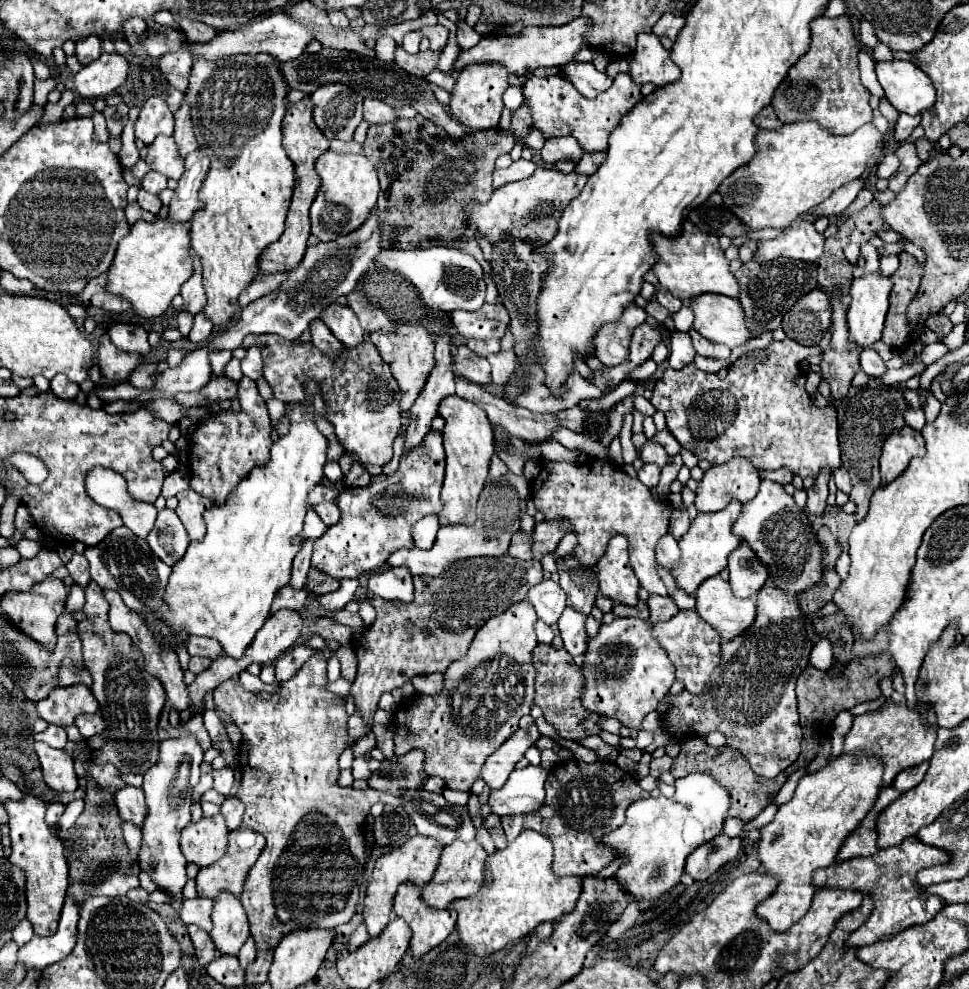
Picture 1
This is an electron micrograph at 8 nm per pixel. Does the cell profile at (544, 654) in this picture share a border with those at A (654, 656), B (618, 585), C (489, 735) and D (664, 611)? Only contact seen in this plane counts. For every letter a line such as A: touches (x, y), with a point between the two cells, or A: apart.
A: touches (582, 693)
B: apart
C: touches (535, 673)
D: apart

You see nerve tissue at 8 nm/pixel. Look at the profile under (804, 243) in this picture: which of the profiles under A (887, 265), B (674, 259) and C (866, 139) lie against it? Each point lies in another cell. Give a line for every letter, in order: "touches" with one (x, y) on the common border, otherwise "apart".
A: apart
B: apart
C: touches (792, 222)

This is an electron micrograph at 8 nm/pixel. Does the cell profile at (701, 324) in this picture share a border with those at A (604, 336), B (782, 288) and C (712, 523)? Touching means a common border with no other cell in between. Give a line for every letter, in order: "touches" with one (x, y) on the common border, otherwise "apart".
A: apart
B: touches (745, 318)
C: apart

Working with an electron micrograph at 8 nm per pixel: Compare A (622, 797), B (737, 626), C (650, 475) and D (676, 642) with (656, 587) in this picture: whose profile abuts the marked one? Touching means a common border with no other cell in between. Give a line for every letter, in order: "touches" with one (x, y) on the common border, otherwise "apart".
A: apart
B: apart
C: touches (642, 483)
D: apart

